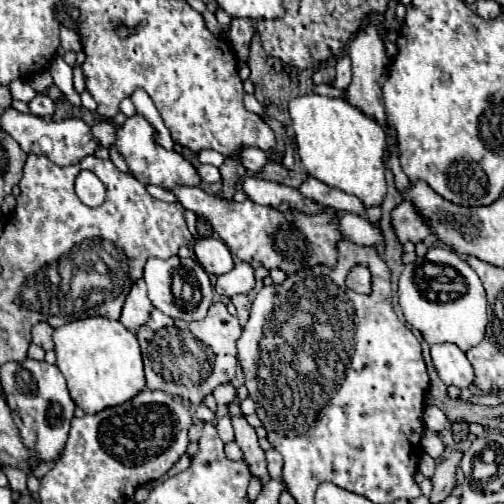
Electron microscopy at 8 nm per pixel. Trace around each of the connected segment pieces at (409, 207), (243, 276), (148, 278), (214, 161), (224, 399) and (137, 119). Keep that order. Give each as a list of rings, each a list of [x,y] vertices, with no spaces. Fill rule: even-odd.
[[[409,201],[399,203],[391,211],[391,227],[401,245],[407,241],[419,243],[431,233],[429,227],[425,227],[425,223],[421,223],[421,217],[417,215],[417,211],[413,211],[413,203],[409,203]]]
[[[237,261],[235,267],[225,273],[225,275],[219,275],[217,277],[217,283],[215,283],[215,291],[219,295],[225,295],[225,297],[233,297],[237,293],[249,293],[255,285],[255,277],[253,277],[253,269],[249,267],[249,263],[241,263]]]
[[[149,259],[145,265],[143,281],[147,283],[147,293],[155,309],[165,313],[171,319],[181,319],[181,321],[199,321],[205,317],[211,299],[213,299],[213,287],[209,281],[209,275],[203,271],[203,267],[195,259]],[[175,287],[177,295],[175,295]]]
[[[201,151],[201,153],[199,153],[199,161],[201,161],[201,163],[215,165],[215,167],[221,167],[223,161],[225,161],[225,157],[223,157],[221,153],[217,153],[217,151]]]
[[[223,383],[213,391],[219,405],[229,405],[235,399],[235,387],[231,383]]]
[[[135,115],[135,117],[127,119],[127,123],[117,131],[115,147],[125,157],[129,169],[133,171],[133,177],[137,181],[141,181],[143,185],[155,183],[155,185],[161,185],[165,189],[173,189],[177,185],[199,185],[201,183],[193,165],[189,165],[179,153],[165,151],[163,147],[159,147],[153,141],[153,127],[141,115]]]

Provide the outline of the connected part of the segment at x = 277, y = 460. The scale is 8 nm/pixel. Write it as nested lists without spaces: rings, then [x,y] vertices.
[[[269,449],[269,451],[265,451],[265,457],[267,457],[267,469],[269,469],[271,479],[279,479],[281,477],[281,467],[283,467],[281,455],[277,451]]]

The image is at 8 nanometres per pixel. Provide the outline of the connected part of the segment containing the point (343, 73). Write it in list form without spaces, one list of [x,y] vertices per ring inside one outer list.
[[[342,55],[337,61],[337,75],[335,75],[335,81],[331,83],[333,87],[337,89],[346,89],[352,80],[352,63],[348,55]]]

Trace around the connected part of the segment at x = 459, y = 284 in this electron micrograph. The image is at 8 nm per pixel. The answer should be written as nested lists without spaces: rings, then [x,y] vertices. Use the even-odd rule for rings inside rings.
[[[447,247],[429,249],[423,259],[417,259],[411,265],[405,265],[399,277],[399,307],[405,315],[405,321],[417,329],[429,345],[437,343],[453,343],[461,351],[469,351],[471,347],[479,345],[485,337],[487,327],[487,299],[485,289],[477,273],[457,257],[455,251]],[[445,271],[455,271],[449,277]]]

